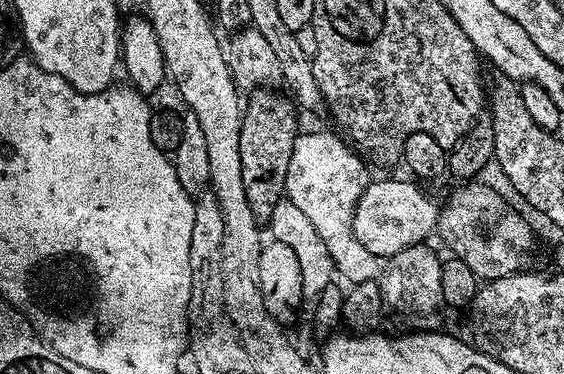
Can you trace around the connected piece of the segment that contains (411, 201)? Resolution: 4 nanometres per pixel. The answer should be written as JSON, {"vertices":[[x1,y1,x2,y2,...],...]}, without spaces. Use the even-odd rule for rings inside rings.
{"vertices":[[380,178,369,181,362,192,354,212,354,234,362,243,362,248,374,252,385,260,393,258,411,246,419,246,428,233,437,229,437,218,441,207,432,203,417,183,412,180,403,182,400,178]]}

